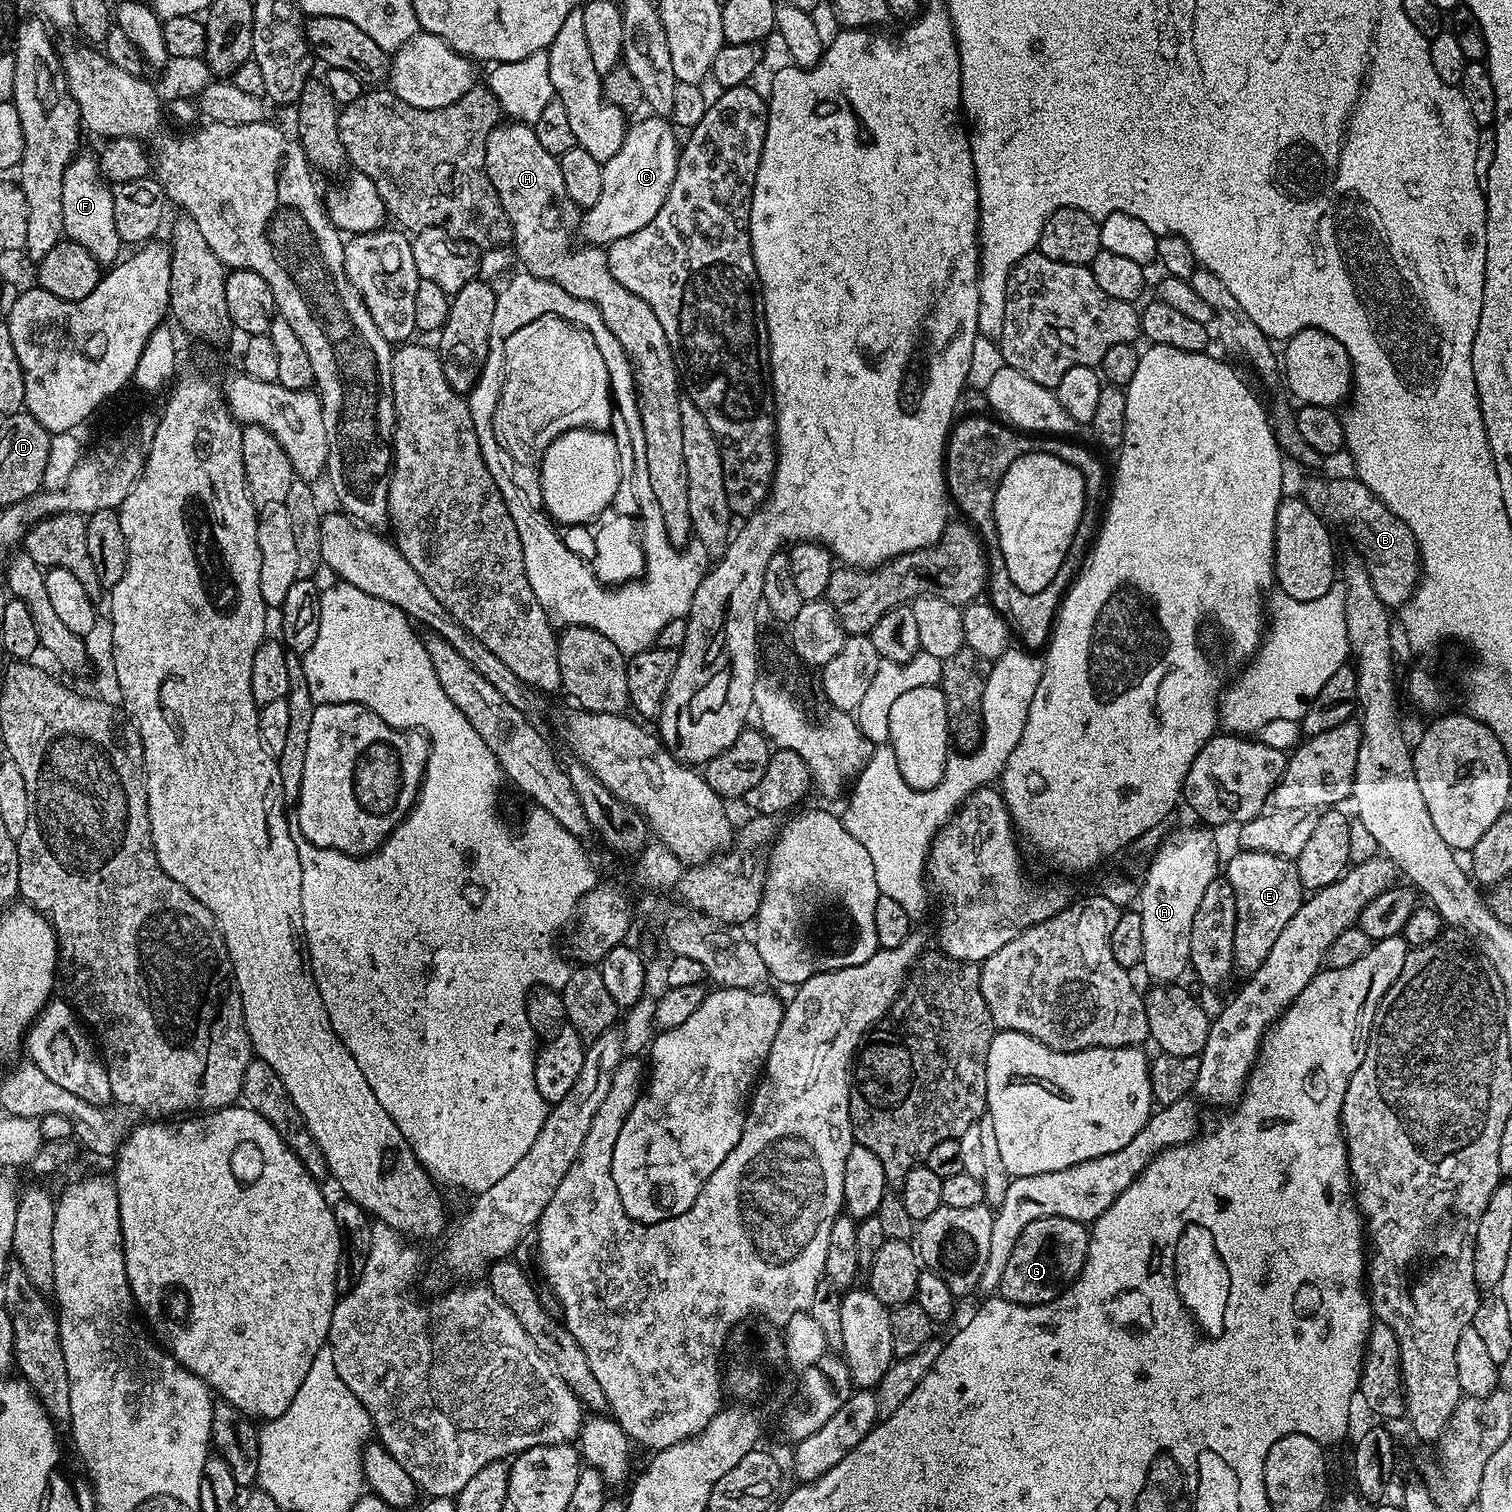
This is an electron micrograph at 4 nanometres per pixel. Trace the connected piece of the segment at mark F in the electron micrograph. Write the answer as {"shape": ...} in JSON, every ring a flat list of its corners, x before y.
{"shape":[[81,151,72,157,71,162,66,166,66,174,62,174,62,226,64,236,67,239,78,242,101,266,112,266,121,259,122,245,118,238,118,229,114,227,114,202,112,201,113,189,109,187,103,176,100,174,100,161,95,155]]}

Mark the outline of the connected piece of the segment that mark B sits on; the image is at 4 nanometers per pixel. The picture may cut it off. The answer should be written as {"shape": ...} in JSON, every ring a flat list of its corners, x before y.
{"shape":[[1359,478,1351,479,1336,480,1333,484,1312,480,1302,491,1302,498,1329,525,1337,524,1348,531,1349,538,1356,543,1355,551,1370,574,1374,594,1382,598,1388,609,1399,610,1420,582,1420,551,1416,539,1410,534,1410,526,1405,520,1395,516]]}

